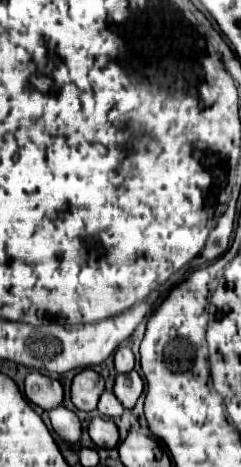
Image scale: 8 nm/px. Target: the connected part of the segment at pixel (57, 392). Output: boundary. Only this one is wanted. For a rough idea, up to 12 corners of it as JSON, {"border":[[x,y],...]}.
{"border":[[40,371],[24,379],[24,393],[50,411],[62,403],[62,385]]}

